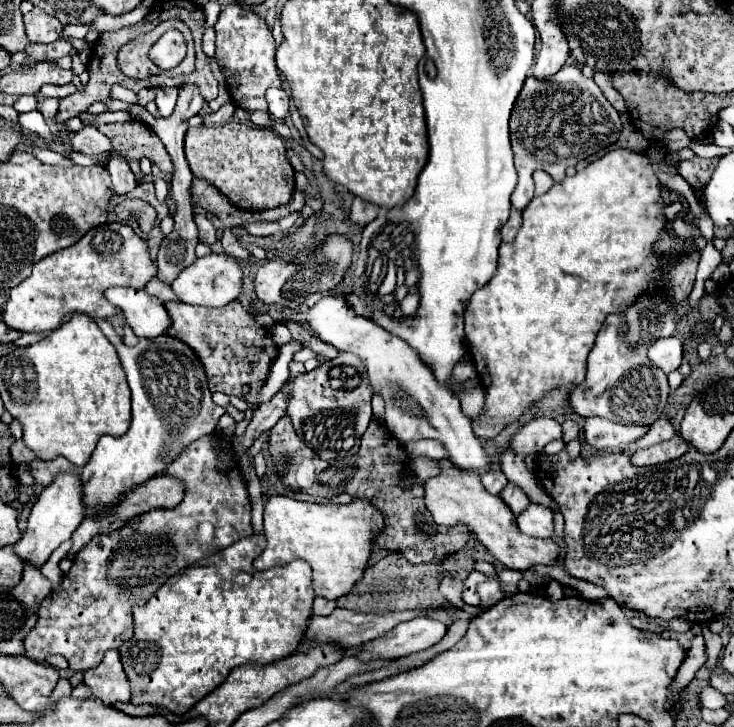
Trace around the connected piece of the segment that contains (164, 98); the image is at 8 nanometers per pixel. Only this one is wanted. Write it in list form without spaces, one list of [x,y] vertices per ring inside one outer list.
[[[158,87],[156,89],[156,105],[164,117],[172,113],[172,107],[176,105],[176,97],[178,97],[176,87]]]

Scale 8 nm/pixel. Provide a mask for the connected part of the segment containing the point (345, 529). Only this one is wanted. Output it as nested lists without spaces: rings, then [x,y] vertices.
[[[276,495],[264,507],[266,549],[254,561],[256,571],[268,571],[278,565],[288,565],[294,559],[304,559],[314,571],[314,591],[318,597],[338,599],[356,587],[364,577],[376,531],[384,527],[384,517],[366,499],[352,499],[346,505],[306,503],[292,497]]]

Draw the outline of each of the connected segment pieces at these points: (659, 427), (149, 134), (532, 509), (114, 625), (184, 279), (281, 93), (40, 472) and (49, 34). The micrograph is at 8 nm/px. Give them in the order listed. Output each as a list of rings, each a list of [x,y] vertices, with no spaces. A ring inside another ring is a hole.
[[[660,416],[658,421],[656,421],[656,423],[650,427],[650,431],[648,431],[644,437],[640,437],[638,441],[630,443],[630,445],[628,445],[628,449],[626,449],[624,453],[626,453],[626,455],[632,455],[636,449],[650,447],[650,445],[654,445],[654,443],[660,443],[660,441],[672,439],[674,435],[676,435],[676,429],[674,429],[674,425],[672,425],[670,421]]]
[[[126,121],[126,123],[108,123],[104,125],[104,135],[112,141],[112,147],[130,159],[142,159],[148,157],[152,163],[158,165],[164,173],[174,173],[172,161],[168,151],[164,149],[158,135],[140,121]]]
[[[530,503],[520,515],[518,515],[518,527],[526,535],[534,537],[552,537],[554,523],[552,523],[552,509],[540,503]]]
[[[204,435],[202,439],[190,443],[188,449],[168,467],[166,475],[180,477],[186,483],[186,495],[178,507],[152,509],[144,515],[138,515],[118,531],[112,531],[108,535],[96,535],[96,539],[92,539],[76,553],[70,571],[64,573],[62,583],[58,587],[58,599],[50,595],[44,599],[44,603],[40,603],[38,621],[24,639],[26,655],[30,659],[44,661],[48,655],[62,655],[70,663],[72,671],[88,671],[92,667],[98,667],[108,649],[118,649],[124,641],[128,641],[134,635],[134,619],[132,619],[134,605],[144,605],[150,599],[150,595],[154,595],[158,587],[166,583],[168,577],[254,533],[250,519],[252,505],[238,463],[234,463],[234,459],[228,457],[228,453],[216,451],[212,445],[214,435]],[[204,521],[214,525],[212,545],[202,545],[196,539],[198,525]]]
[[[210,253],[200,257],[192,267],[184,269],[172,283],[174,293],[180,301],[188,305],[206,305],[206,307],[224,307],[230,301],[236,301],[242,293],[242,267],[238,261],[226,253]]]
[[[268,89],[266,93],[266,101],[268,101],[268,109],[276,119],[286,119],[288,111],[290,111],[290,95],[284,89]]]
[[[56,457],[56,459],[52,459],[52,461],[32,461],[30,463],[30,473],[32,473],[32,477],[40,483],[40,485],[48,485],[48,483],[52,483],[52,479],[56,479],[56,475],[58,475],[58,471],[72,471],[74,475],[78,475],[78,467],[74,467],[68,459],[64,459],[64,457]]]
[[[34,7],[28,15],[24,15],[26,23],[26,35],[30,41],[38,43],[52,43],[58,37],[62,37],[62,25],[56,17],[44,15],[42,9]]]

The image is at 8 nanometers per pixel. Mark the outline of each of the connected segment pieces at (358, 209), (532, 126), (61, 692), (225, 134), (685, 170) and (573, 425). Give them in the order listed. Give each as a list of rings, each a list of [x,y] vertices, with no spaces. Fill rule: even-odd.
[[[354,197],[352,209],[350,209],[350,219],[352,219],[352,223],[366,225],[366,223],[370,223],[370,221],[374,221],[374,219],[376,219],[378,209],[380,209],[378,205],[368,203],[368,201],[362,201],[360,197]]]
[[[576,65],[562,67],[556,75],[552,75],[552,79],[528,77],[514,103],[512,117],[510,117],[510,141],[512,141],[512,149],[514,149],[514,167],[518,171],[518,185],[512,193],[512,205],[522,211],[532,201],[532,197],[534,197],[532,173],[536,169],[542,169],[550,177],[554,177],[554,183],[562,183],[568,167],[576,165],[578,161],[582,161],[606,147],[612,147],[618,141],[620,131],[622,131],[622,121],[620,121],[618,111],[608,103],[608,99],[602,95],[602,91],[594,83],[594,79],[584,77]]]
[[[59,679],[56,688],[50,695],[50,702],[57,702],[58,700],[62,699],[62,697],[68,697],[70,695],[70,683],[66,681],[66,679]]]
[[[224,123],[224,125],[200,125],[190,127],[186,133],[186,159],[196,177],[204,177],[220,193],[224,193],[232,205],[246,211],[264,211],[286,205],[294,193],[294,169],[286,159],[284,141],[266,127],[250,127],[244,123]]]
[[[694,157],[690,161],[682,161],[680,163],[680,175],[694,187],[700,187],[704,183],[708,183],[708,179],[712,177],[712,171],[716,169],[718,159],[700,159]]]
[[[566,419],[566,421],[562,423],[562,441],[564,441],[564,443],[570,443],[570,441],[574,441],[578,435],[580,435],[578,423],[572,421],[572,419]]]

